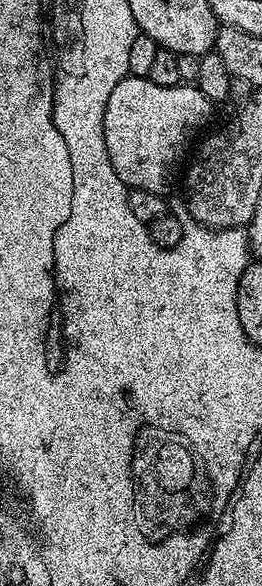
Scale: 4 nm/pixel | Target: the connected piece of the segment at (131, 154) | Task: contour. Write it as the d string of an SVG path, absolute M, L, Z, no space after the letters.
M131 75L123 77L118 87L114 87L110 103L106 103L104 116L104 142L114 171L129 189L163 194L172 172L176 169L176 164L180 161L180 156L184 152L185 154L189 152L190 146L197 140L196 132L207 123L212 109L214 109L213 102L209 101L206 94L195 84L181 83L174 87L158 87L158 83L148 80L147 77Z

